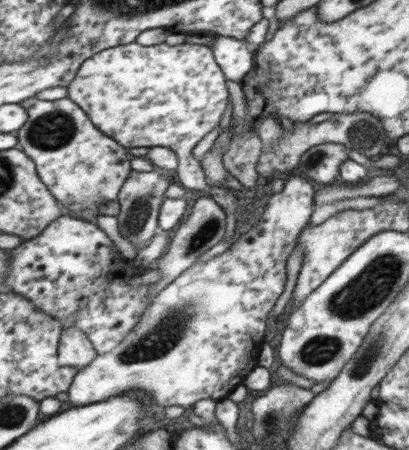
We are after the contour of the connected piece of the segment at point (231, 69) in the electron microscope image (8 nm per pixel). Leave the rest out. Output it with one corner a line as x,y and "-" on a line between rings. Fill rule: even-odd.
217,35
211,49
226,79
240,82
254,64
252,49
245,39

